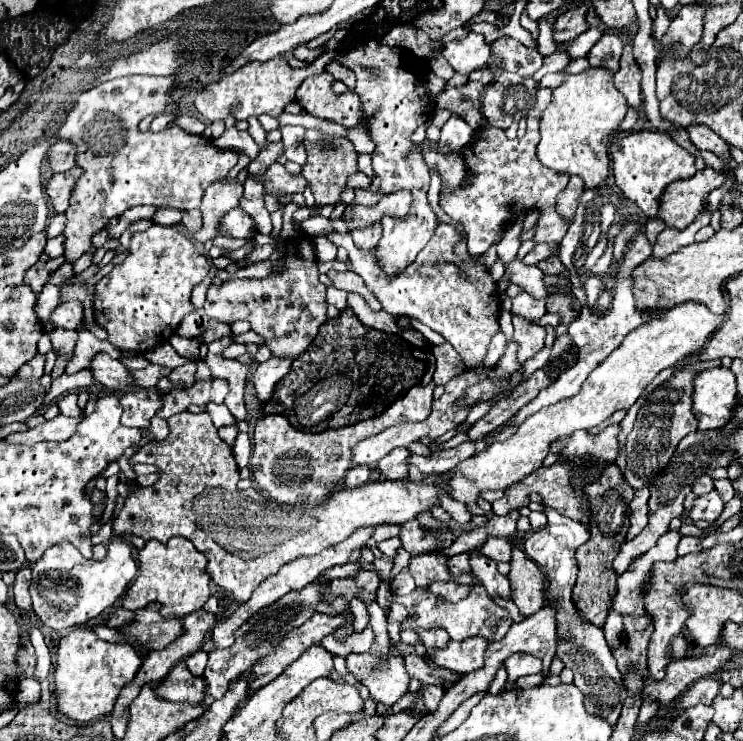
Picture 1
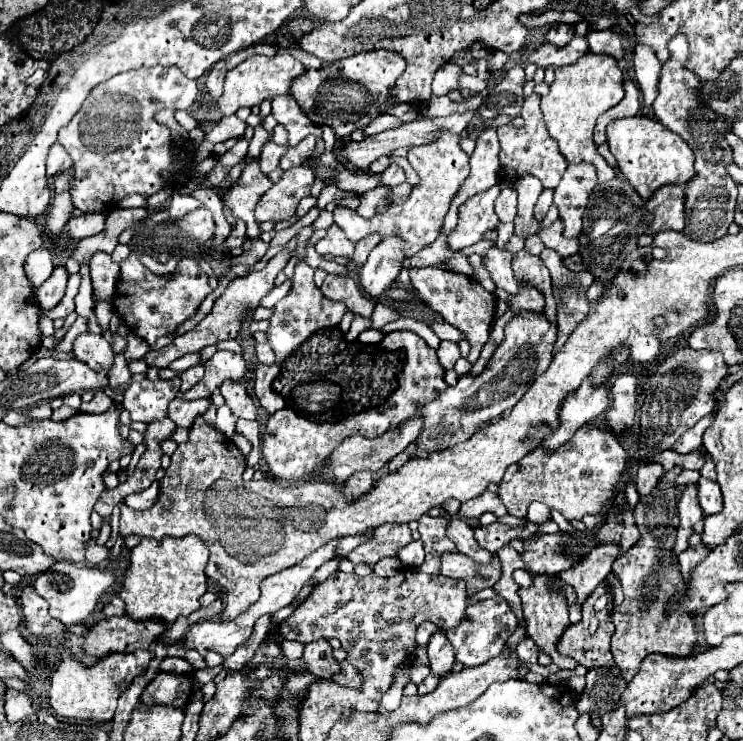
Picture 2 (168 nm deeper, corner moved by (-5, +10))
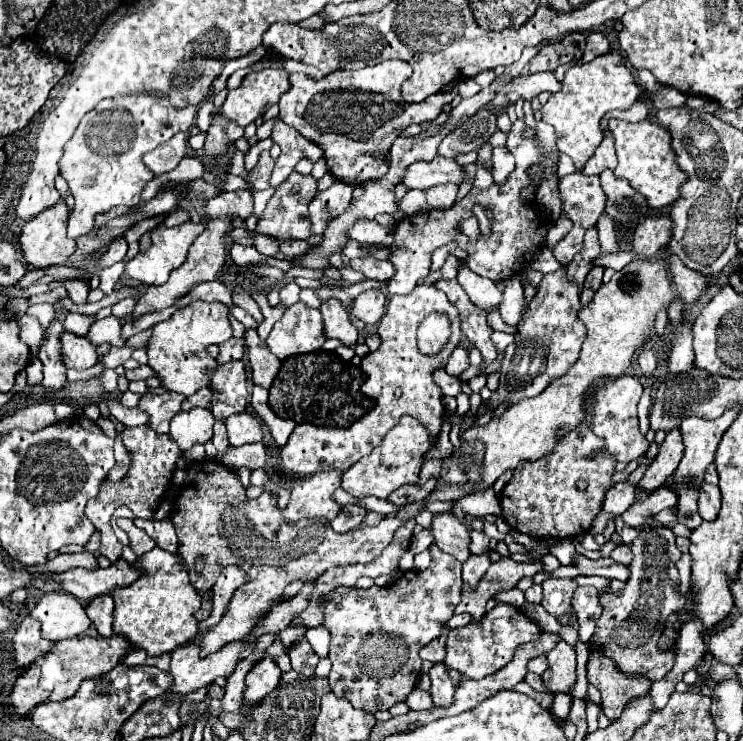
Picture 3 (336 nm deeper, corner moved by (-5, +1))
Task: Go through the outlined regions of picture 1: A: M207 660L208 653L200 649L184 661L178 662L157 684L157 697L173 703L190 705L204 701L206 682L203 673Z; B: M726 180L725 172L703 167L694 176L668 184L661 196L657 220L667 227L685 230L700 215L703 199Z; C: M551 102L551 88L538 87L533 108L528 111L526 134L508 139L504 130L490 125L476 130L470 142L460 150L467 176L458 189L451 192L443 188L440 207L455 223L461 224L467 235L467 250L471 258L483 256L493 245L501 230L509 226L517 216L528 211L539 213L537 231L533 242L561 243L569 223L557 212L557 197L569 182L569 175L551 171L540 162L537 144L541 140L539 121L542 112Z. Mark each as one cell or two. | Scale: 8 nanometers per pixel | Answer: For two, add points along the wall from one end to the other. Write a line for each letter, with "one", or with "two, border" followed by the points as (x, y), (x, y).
A: two, border (183, 661), (185, 667), (190, 672), (202, 677)
B: one
C: one

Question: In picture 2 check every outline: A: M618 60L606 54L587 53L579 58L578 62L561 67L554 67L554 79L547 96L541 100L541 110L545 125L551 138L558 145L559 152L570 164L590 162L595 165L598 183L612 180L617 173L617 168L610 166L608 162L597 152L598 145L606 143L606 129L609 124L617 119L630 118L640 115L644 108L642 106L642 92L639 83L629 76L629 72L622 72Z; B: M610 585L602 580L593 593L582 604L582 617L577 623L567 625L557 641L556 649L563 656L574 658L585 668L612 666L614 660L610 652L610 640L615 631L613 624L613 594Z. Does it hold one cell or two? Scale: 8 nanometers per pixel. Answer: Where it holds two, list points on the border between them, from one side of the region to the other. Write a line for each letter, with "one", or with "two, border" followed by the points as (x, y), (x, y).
A: two, border (622, 72), (623, 96), (597, 118), (593, 127), (592, 139), (598, 144)
B: one

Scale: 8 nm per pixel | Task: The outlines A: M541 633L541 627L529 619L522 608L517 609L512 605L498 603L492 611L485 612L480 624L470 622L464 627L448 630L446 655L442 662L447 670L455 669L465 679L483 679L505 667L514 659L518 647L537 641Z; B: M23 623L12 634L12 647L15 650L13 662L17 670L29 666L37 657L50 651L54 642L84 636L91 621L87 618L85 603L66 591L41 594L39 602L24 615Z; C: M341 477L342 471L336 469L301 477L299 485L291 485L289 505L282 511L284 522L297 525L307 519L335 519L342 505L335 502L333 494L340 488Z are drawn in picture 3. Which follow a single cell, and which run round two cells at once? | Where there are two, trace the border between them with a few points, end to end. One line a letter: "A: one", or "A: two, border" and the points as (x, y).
A: one
B: two, border (26, 614), (39, 623), (41, 636), (53, 642)
C: one

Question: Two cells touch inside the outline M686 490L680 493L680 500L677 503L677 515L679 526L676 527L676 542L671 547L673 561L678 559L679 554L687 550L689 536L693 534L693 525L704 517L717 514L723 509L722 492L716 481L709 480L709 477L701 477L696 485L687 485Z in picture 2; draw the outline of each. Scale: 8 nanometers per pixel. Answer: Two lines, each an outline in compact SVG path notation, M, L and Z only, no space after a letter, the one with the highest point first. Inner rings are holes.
M701 477L696 485L699 507L703 510L704 517L717 514L723 509L724 500L716 481L709 480L709 477Z
M687 485L686 490L680 493L677 503L677 515L679 526L676 527L676 542L671 547L673 561L678 559L679 554L687 550L689 536L693 534L693 525L704 518L703 510L699 507L697 485Z

